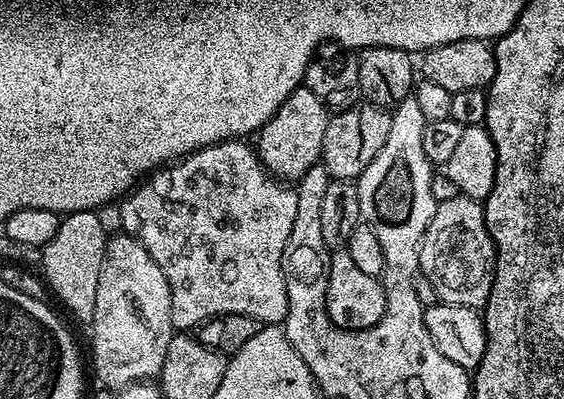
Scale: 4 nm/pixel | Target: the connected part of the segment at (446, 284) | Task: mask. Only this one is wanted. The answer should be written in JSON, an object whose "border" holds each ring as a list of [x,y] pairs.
{"border":[[[457,193],[454,198],[436,206],[433,221],[429,221],[429,229],[425,229],[423,243],[419,246],[419,269],[442,302],[476,309],[486,307],[495,276],[495,242],[491,240],[480,200]]]}

